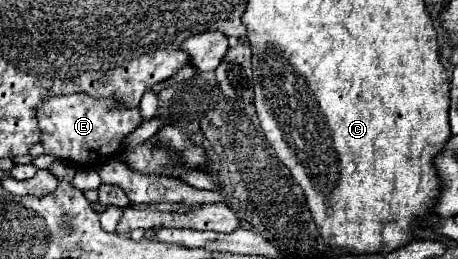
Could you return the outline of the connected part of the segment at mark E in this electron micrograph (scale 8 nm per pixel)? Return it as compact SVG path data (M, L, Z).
M68 94L46 100L38 108L38 120L44 152L74 164L88 166L102 164L104 160L112 158L120 150L122 138L142 122L138 108L118 108L116 100L112 98L96 100L88 94Z

